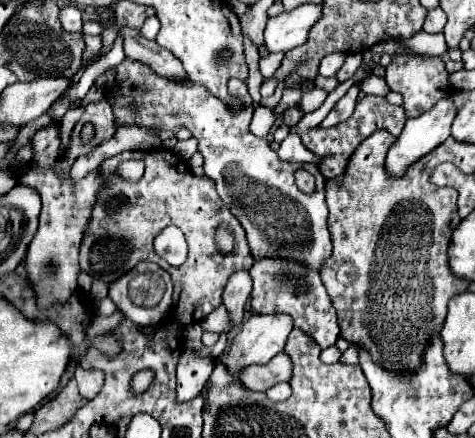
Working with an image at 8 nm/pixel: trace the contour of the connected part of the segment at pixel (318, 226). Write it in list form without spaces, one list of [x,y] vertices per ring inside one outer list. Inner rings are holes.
[[[125,58],[115,68],[97,76],[95,86],[105,92],[113,92],[115,86],[123,94],[119,100],[111,100],[115,126],[137,124],[141,128],[155,130],[175,130],[175,126],[185,126],[197,140],[199,152],[205,158],[203,170],[215,180],[221,200],[231,208],[247,232],[251,254],[259,260],[263,256],[287,256],[303,260],[311,268],[321,268],[323,260],[331,254],[331,238],[327,230],[327,204],[325,204],[325,178],[315,164],[281,162],[277,152],[271,150],[265,138],[257,138],[249,132],[253,116],[253,100],[249,96],[247,84],[243,80],[231,78],[227,82],[229,92],[245,102],[245,110],[239,114],[229,112],[229,108],[201,84],[191,80],[171,80],[155,74],[147,64]],[[127,92],[135,92],[141,112],[131,112],[125,104],[129,102]],[[295,170],[307,170],[315,176],[315,192],[303,194],[295,186]]]

